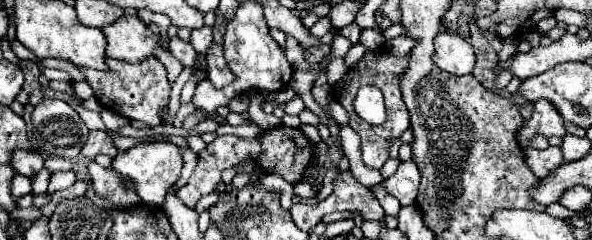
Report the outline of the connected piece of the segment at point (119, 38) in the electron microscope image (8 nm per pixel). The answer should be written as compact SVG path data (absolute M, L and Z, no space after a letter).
M124 16L120 22L104 26L102 32L108 40L106 56L126 62L142 62L160 46L160 36L152 34L136 16Z

